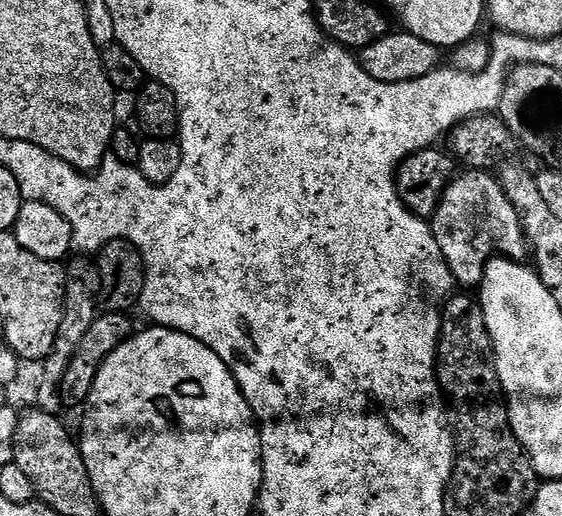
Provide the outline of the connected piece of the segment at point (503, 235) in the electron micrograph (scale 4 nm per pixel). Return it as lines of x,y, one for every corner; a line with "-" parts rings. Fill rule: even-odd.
468,170
465,173
465,176
464,173
457,175
448,189
444,191
440,205
430,218
430,223
434,238
438,242
438,250
442,250
442,258
446,258
446,266
450,266
453,281
457,285
465,284
466,287
472,288
468,290
476,290
479,289
484,277
484,268
490,259
488,251
491,248
496,251
493,253
499,254
501,257
523,261
524,255
526,257
529,255
530,245
527,238
524,237
524,227
518,210
514,210
510,198
506,198
499,179
488,170

